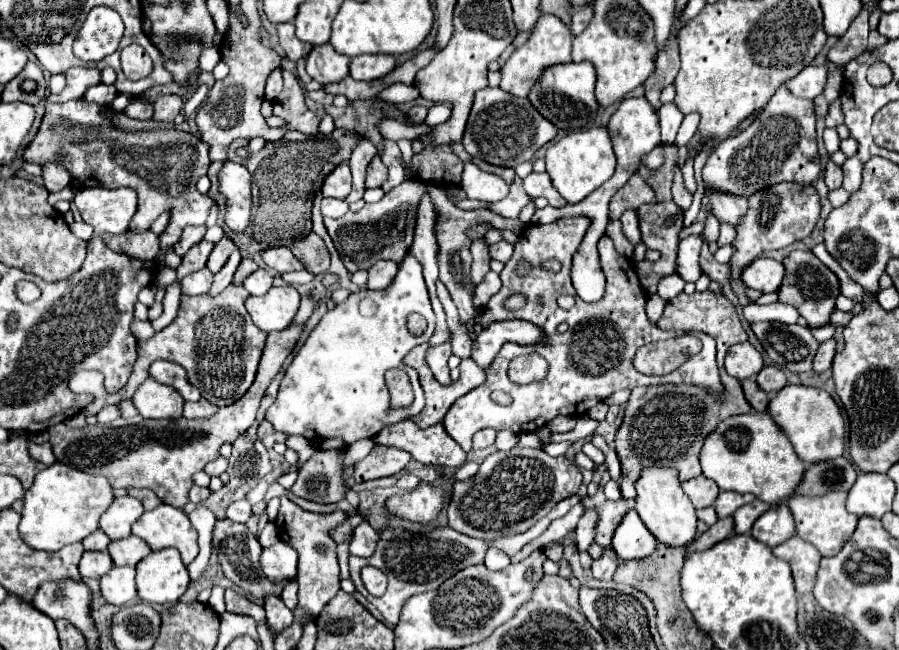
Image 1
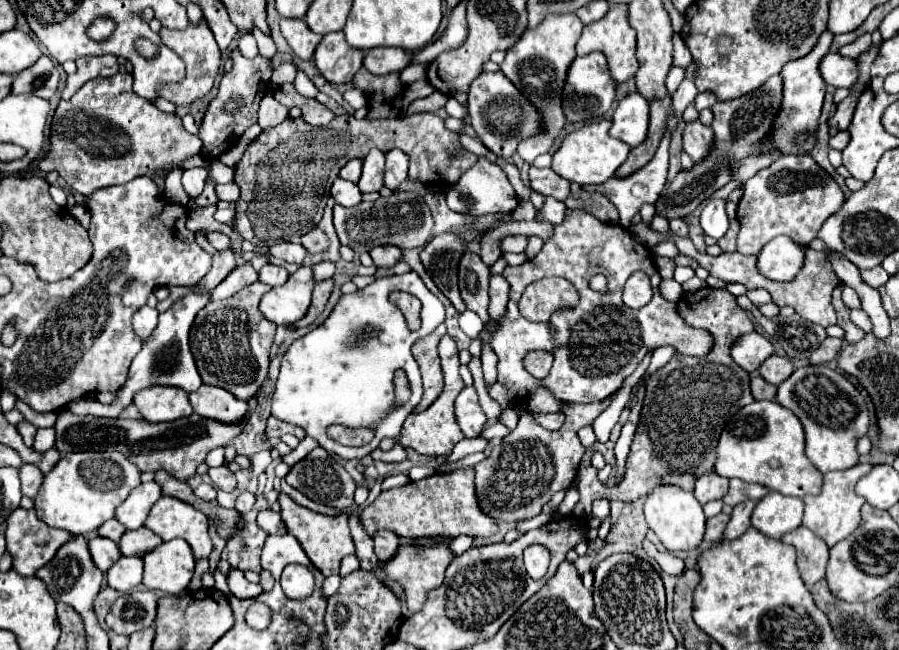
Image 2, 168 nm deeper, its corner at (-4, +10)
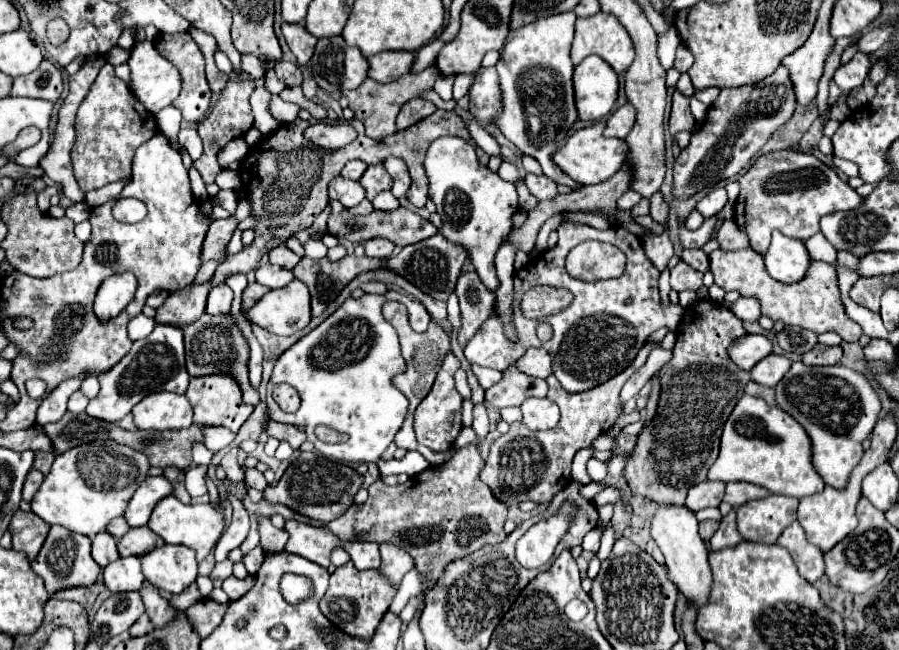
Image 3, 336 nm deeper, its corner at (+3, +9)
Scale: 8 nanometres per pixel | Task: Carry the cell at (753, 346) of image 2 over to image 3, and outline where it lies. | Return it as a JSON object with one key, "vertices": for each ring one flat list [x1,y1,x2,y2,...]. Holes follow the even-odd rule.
{"vertices":[[743,335,729,345,727,353,739,369,749,371,755,363,771,353,771,341,763,335]]}

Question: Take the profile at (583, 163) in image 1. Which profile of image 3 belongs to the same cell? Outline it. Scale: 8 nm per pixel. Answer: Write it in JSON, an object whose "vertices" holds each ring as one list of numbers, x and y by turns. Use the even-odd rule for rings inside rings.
{"vertices":[[597,121,597,123,589,125,589,127,577,129,567,139,567,143,553,155,553,163,565,175,569,175,573,181,579,181,583,185,595,185,595,183,607,181,621,167,621,163,627,159,629,147,621,139,607,139,607,137,603,137,603,129,605,129,605,126,605,122]]}

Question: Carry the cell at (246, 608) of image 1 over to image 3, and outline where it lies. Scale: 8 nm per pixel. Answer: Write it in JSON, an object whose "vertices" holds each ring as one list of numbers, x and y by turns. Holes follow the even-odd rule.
{"vertices":[[247,575,245,579,237,579,237,577,227,577,225,581,223,581,223,591,229,595,229,599,241,599,251,587,255,585,255,577,251,577,251,575]]}

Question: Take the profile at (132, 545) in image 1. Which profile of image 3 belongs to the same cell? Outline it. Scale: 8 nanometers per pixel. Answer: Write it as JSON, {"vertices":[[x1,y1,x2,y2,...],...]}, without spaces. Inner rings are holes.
{"vertices":[[137,527,137,529,129,529,119,541,117,541,117,549,121,557,129,557,129,555,145,555,155,547,161,547,163,539,157,537,149,527]]}

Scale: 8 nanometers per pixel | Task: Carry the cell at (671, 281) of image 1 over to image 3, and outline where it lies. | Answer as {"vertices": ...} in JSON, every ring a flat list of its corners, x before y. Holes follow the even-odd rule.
{"vertices":[[679,261,673,269,671,269,671,287,675,291,685,291,685,289,691,289,691,291,697,291,703,281,701,281,703,273,701,271,695,271,693,267,689,267,687,263]]}

